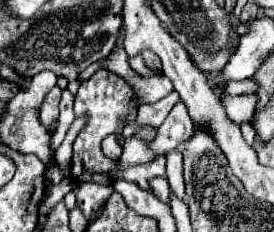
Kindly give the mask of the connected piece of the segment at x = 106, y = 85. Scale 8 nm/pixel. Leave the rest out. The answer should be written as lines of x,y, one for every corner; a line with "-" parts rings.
101,69
99,73
95,73
91,77
91,81
83,81
81,89
75,95
75,117
87,117
87,123
83,125
81,133
77,135
75,143
73,143
73,159
71,159
71,169
73,169
73,179
75,183
99,183
99,185
111,185
117,179
125,179
129,183
137,183
141,189
145,189
147,193
151,193
151,185
149,181
155,177
165,177
165,159
163,157
153,157
147,163
139,163
139,165
129,165
127,169
119,167
119,161
107,159
101,153
101,141
105,135
115,133
123,121
129,117
129,123
135,123
137,119
137,103
135,103
135,91
131,89
131,85
107,71

